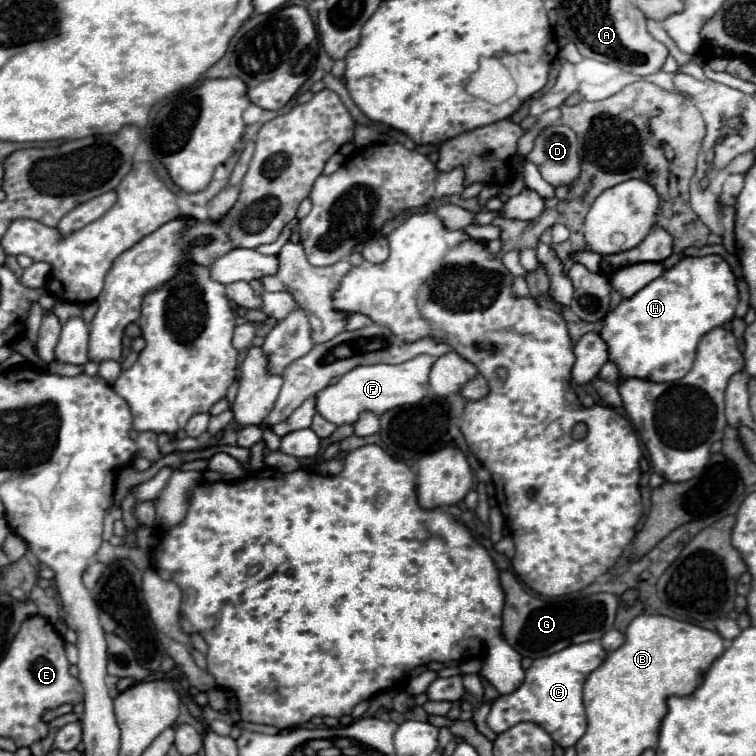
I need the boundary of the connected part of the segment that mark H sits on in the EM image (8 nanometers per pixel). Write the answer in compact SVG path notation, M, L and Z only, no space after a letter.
M704 255L704 257L682 257L672 269L668 269L662 277L650 281L638 293L612 309L604 321L600 337L608 345L608 359L616 363L620 371L620 381L628 377L638 377L654 383L670 383L682 379L696 357L696 345L714 327L722 327L726 321L734 319L734 311L738 305L738 287L736 277L720 255Z

